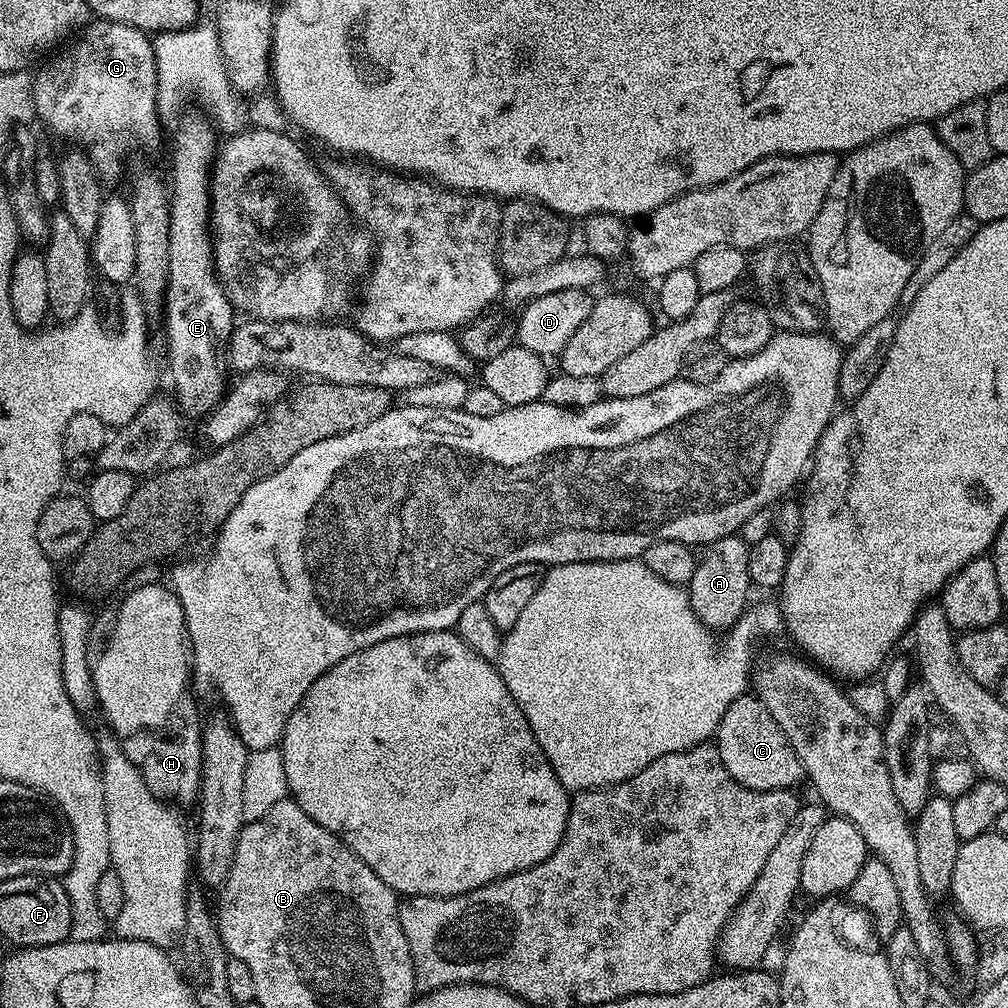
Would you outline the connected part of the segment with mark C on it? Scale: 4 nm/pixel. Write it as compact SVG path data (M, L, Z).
M745 694L730 702L730 710L722 714L722 722L714 737L726 770L742 786L759 792L773 792L783 788L792 790L799 780L805 779L804 768L798 754L790 746L782 726L770 718L770 710L755 694Z

